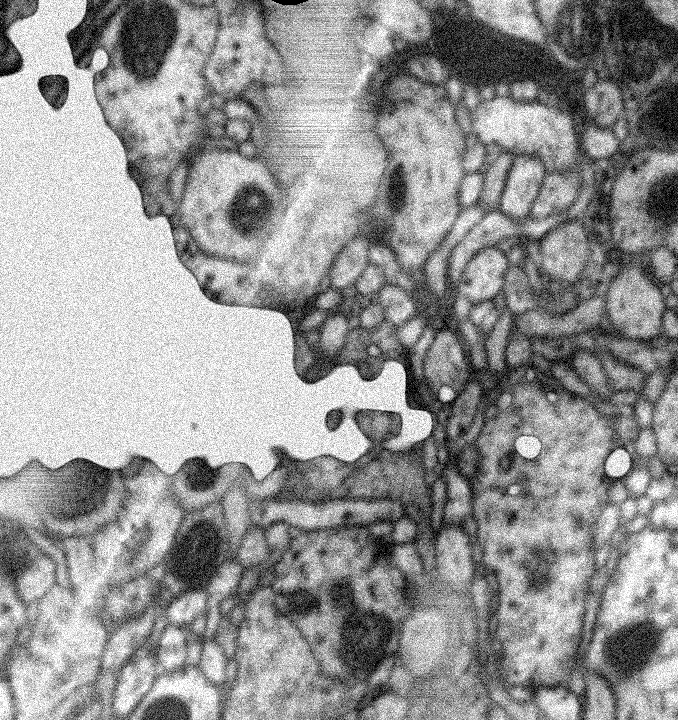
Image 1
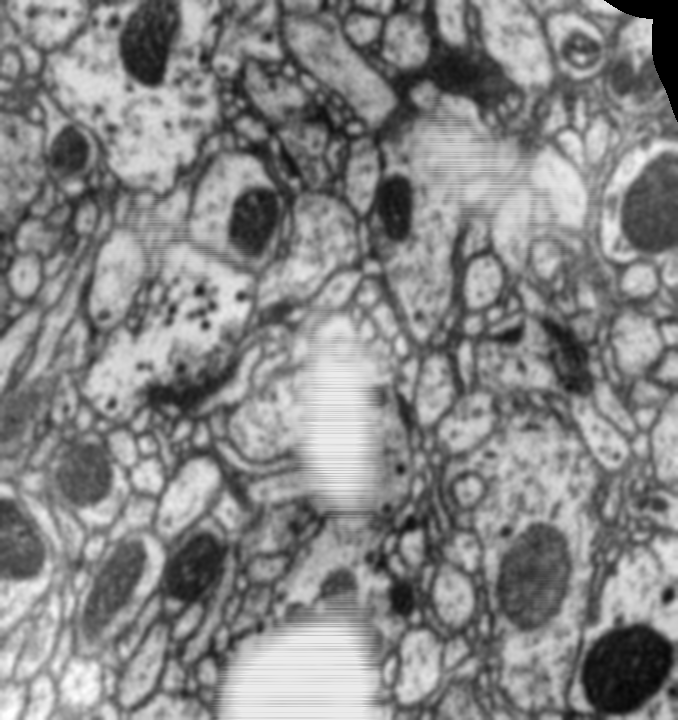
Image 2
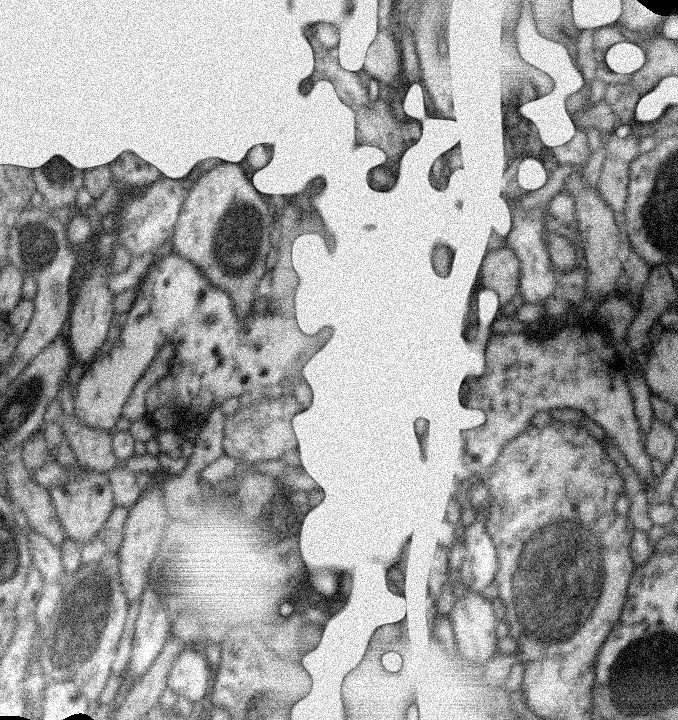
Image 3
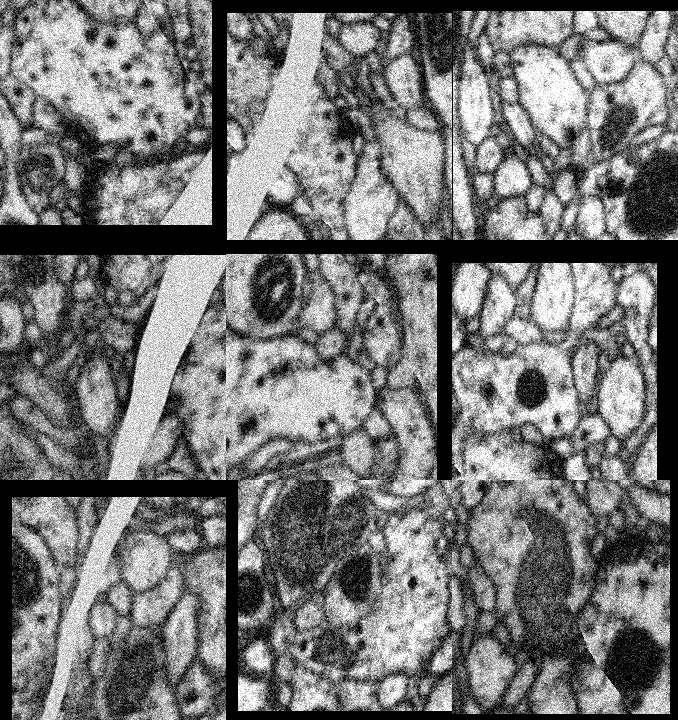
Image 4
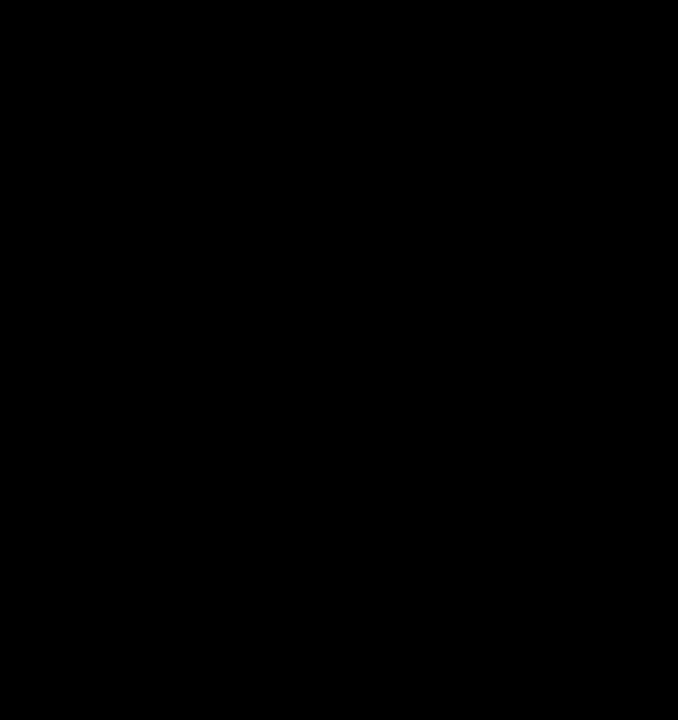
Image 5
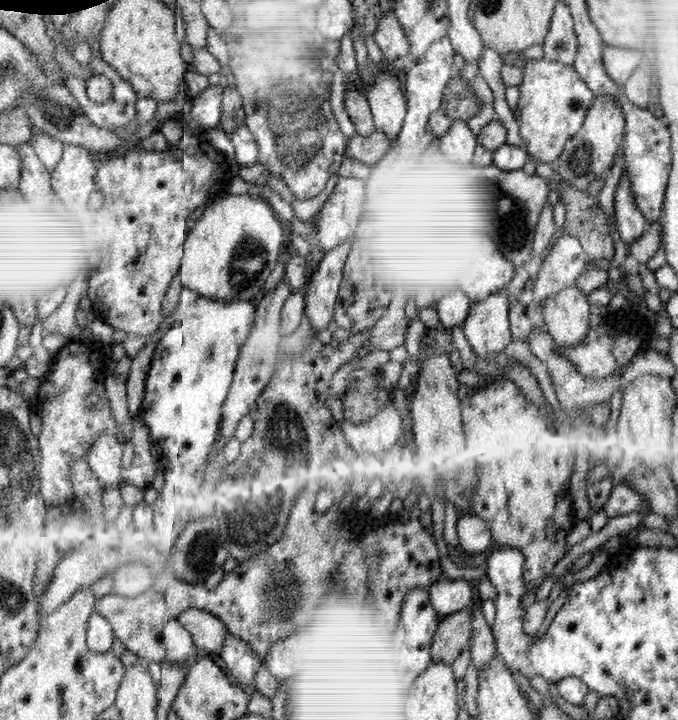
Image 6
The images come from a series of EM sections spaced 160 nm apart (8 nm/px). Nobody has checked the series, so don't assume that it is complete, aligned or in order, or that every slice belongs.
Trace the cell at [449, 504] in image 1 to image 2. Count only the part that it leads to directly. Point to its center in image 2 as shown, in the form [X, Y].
[464, 549]

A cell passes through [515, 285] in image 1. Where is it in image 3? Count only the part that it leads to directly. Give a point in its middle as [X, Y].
[578, 369]

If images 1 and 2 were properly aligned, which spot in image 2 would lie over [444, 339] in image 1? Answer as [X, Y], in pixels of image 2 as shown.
[439, 349]

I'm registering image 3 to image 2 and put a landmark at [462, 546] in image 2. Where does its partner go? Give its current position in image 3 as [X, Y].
[477, 547]

